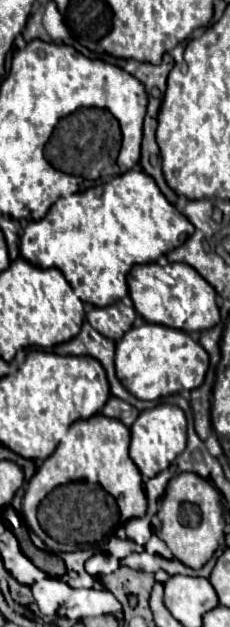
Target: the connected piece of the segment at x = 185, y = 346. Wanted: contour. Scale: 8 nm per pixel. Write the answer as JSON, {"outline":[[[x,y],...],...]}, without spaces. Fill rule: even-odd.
{"outline":[[[144,323],[140,327],[132,327],[132,331],[116,343],[116,375],[138,399],[154,401],[158,397],[180,393],[182,389],[196,389],[202,385],[206,371],[206,349],[180,329]]]}

